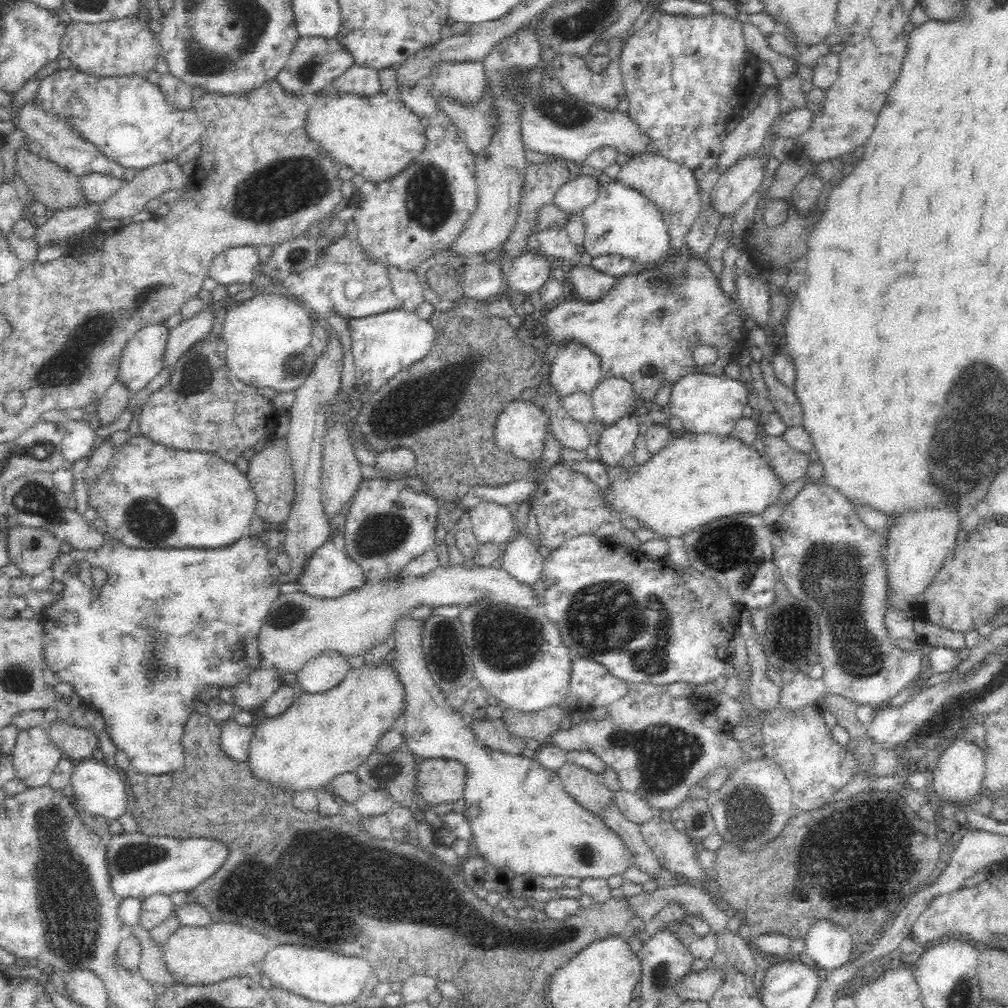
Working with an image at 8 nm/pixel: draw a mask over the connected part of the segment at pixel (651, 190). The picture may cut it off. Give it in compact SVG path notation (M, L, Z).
M638 152L630 156L629 161L622 165L615 182L624 184L639 191L656 206L663 214L662 220L667 228L671 246L683 251L685 249L685 235L692 220L696 219L701 208L701 196L696 174L680 163L668 160L665 156L653 153Z

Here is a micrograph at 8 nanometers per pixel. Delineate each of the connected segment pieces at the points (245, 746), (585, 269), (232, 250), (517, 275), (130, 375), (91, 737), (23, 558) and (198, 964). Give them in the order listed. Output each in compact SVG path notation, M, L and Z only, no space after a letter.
M230 718L221 723L221 749L234 760L248 762L254 732L256 732L255 724L240 726Z
M576 261L569 265L571 291L582 301L595 301L605 295L617 281L617 276L600 272L592 265L583 266Z
M252 246L229 247L210 262L207 274L225 286L253 284L260 262L259 253Z
M527 251L512 261L508 272L509 288L524 294L536 292L550 277L552 266L553 261L541 253Z
M157 321L144 326L125 346L120 361L118 380L139 393L160 374L166 366L165 356L171 330L166 321Z
M59 720L46 727L49 738L53 743L72 759L88 759L93 756L95 750L99 749L100 740L92 730L93 728L70 726Z
M16 525L9 534L11 563L26 575L36 574L53 568L60 556L60 541L42 529Z
M212 922L208 926L181 926L168 936L168 941L160 950L166 971L175 983L202 986L241 975L258 977L264 956L272 949L266 938L247 926Z

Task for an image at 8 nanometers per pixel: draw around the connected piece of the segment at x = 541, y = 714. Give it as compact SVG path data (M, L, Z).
M558 705L528 711L505 707L503 724L511 736L535 739L542 744L559 728L563 717L569 716L569 712L563 712Z

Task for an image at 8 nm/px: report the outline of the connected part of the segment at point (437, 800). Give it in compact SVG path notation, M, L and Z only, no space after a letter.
M455 758L423 759L417 774L418 793L432 806L464 797L467 766Z

